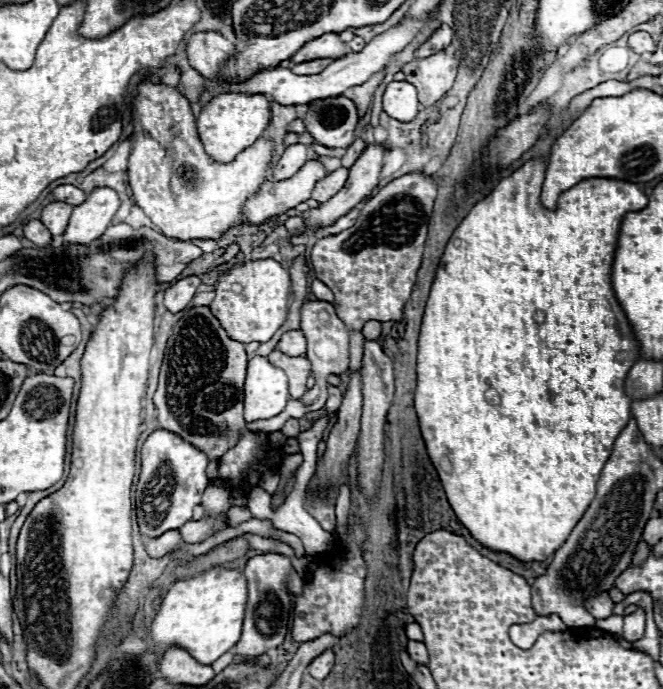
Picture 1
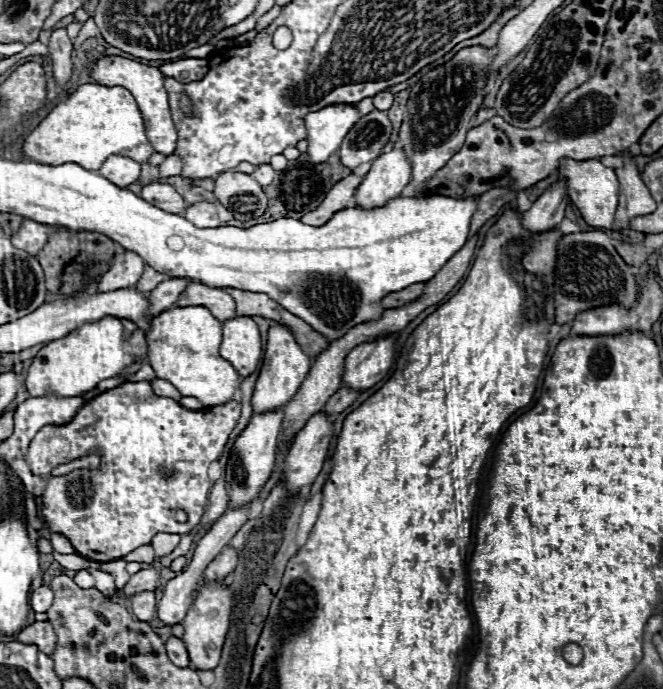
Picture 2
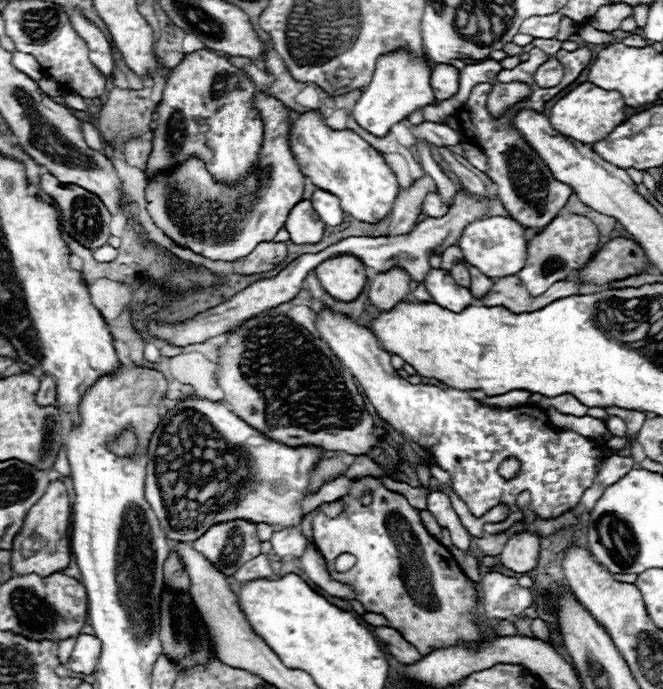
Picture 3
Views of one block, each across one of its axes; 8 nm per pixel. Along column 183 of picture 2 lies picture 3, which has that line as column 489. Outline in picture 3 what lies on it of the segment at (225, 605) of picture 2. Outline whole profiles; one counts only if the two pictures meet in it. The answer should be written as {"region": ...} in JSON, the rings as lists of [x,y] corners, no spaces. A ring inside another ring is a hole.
{"region":[[[360,478],[360,480],[354,480],[350,492],[342,500],[346,502],[346,510],[338,518],[330,520],[324,514],[314,516],[314,544],[316,544],[318,552],[324,556],[330,576],[342,584],[354,586],[358,600],[364,604],[364,608],[368,612],[384,614],[388,618],[388,622],[392,624],[392,628],[396,628],[410,644],[416,644],[416,648],[422,656],[432,652],[434,648],[452,646],[456,642],[472,644],[472,642],[484,642],[484,640],[494,638],[494,636],[488,636],[488,638],[480,636],[480,630],[472,618],[472,612],[476,612],[478,620],[486,622],[488,626],[496,626],[498,620],[484,618],[482,602],[474,600],[472,582],[464,576],[464,572],[460,570],[460,566],[454,560],[454,556],[450,554],[450,550],[444,548],[432,534],[428,534],[428,530],[424,528],[424,524],[418,516],[418,510],[414,510],[402,494],[386,490],[374,478]],[[364,492],[372,494],[372,504],[368,504],[368,506],[362,506],[362,502],[360,502],[360,496]],[[342,552],[350,552],[356,556],[354,570],[338,572],[334,568],[334,560]]]}

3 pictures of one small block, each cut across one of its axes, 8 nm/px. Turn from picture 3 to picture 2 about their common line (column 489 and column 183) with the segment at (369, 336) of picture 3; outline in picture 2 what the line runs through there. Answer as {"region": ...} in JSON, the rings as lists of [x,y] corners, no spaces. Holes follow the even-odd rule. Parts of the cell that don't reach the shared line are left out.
{"region":[[[124,382],[118,388],[112,388],[90,400],[80,412],[96,412],[96,422],[78,432],[72,422],[64,426],[44,426],[30,442],[26,454],[26,462],[32,472],[46,474],[56,464],[64,464],[64,460],[74,460],[88,452],[102,450],[98,470],[80,468],[66,476],[54,476],[48,480],[46,492],[40,500],[42,516],[52,534],[58,532],[66,536],[76,552],[88,560],[112,562],[136,550],[138,546],[150,544],[158,532],[186,534],[200,522],[210,492],[208,466],[220,458],[222,448],[240,418],[238,402],[228,402],[204,410],[188,410],[172,398],[156,396],[150,382]],[[176,510],[184,510],[188,514],[188,522],[180,524],[174,518]]]}

